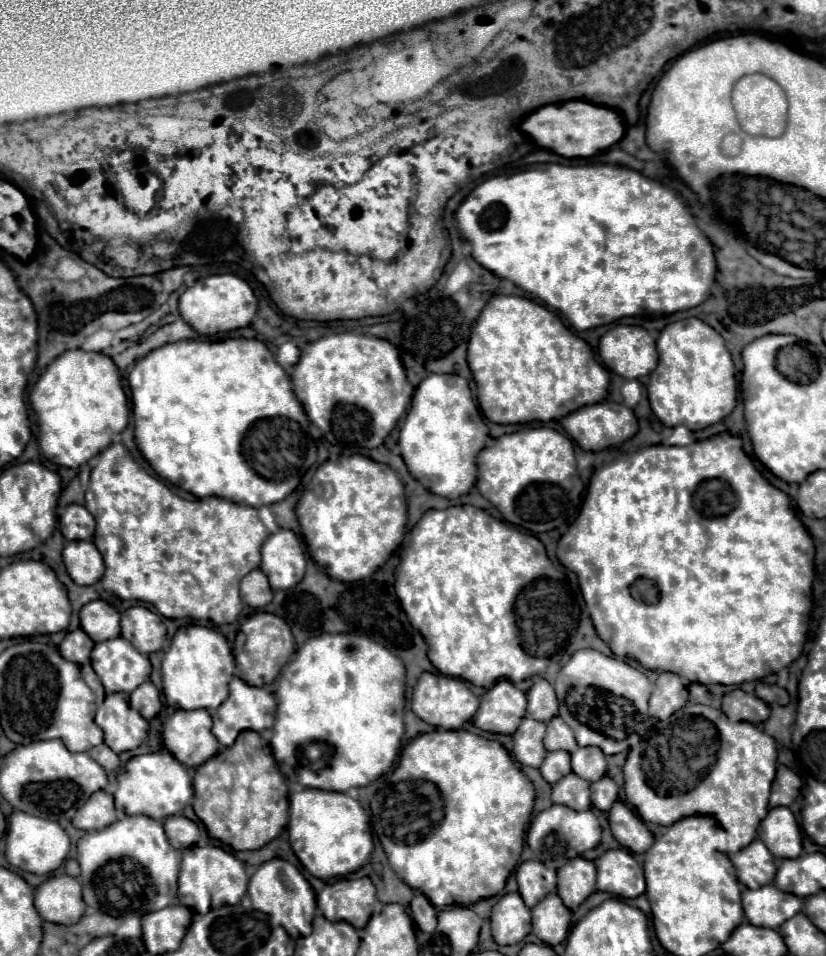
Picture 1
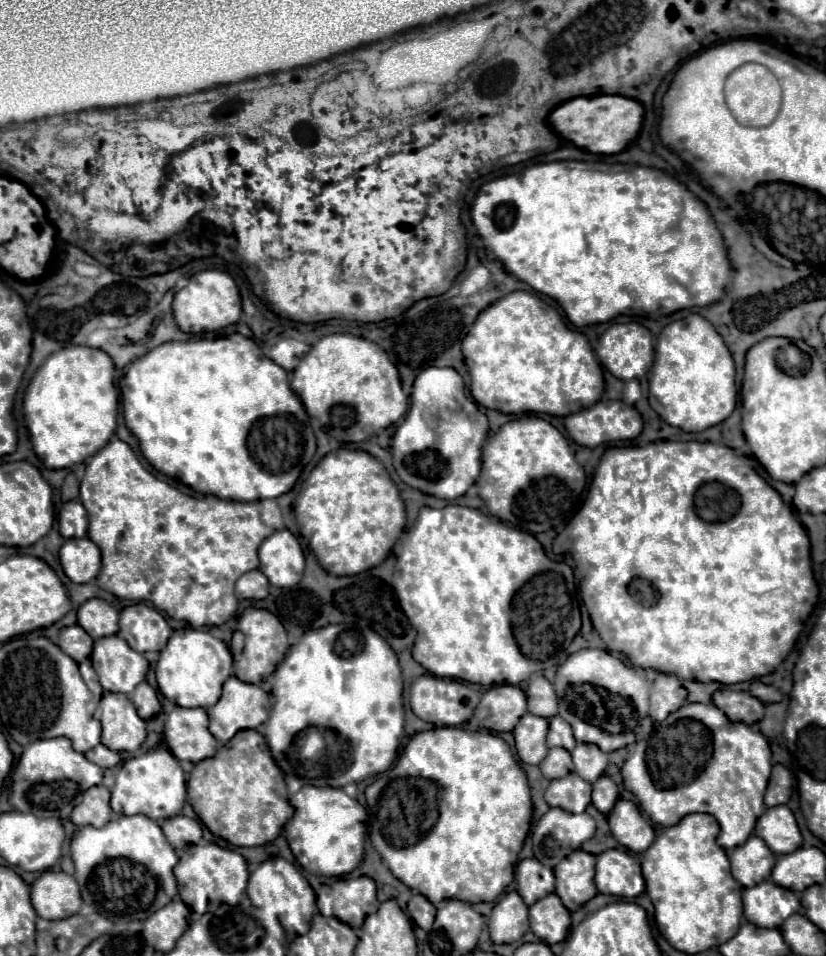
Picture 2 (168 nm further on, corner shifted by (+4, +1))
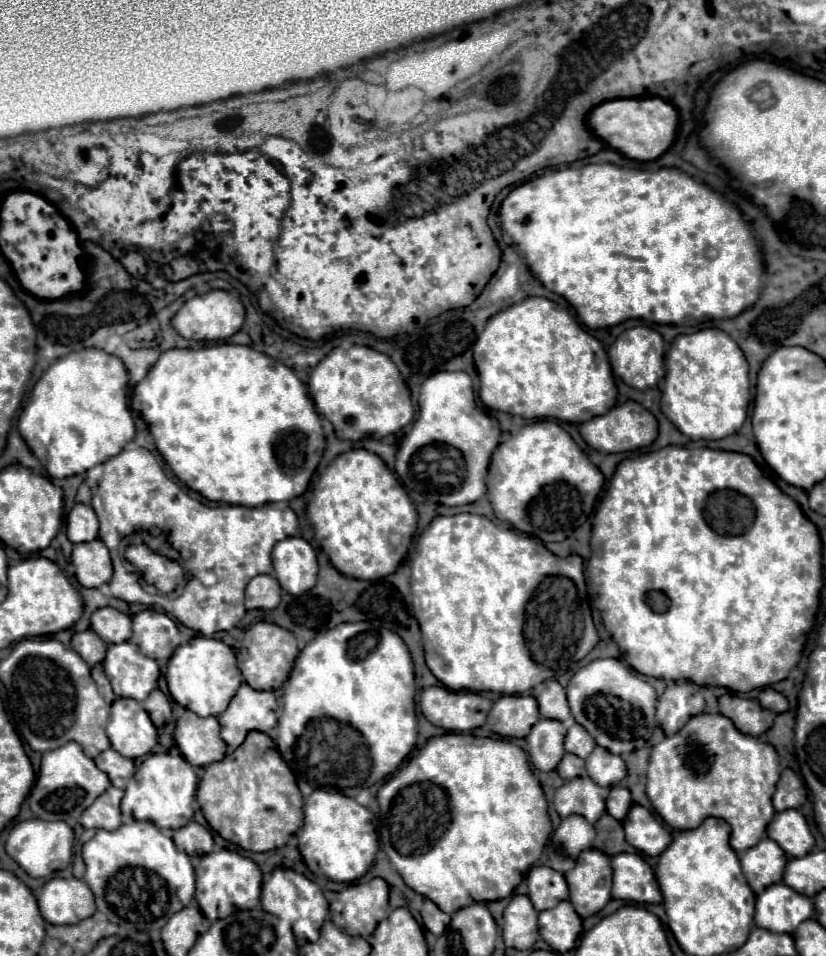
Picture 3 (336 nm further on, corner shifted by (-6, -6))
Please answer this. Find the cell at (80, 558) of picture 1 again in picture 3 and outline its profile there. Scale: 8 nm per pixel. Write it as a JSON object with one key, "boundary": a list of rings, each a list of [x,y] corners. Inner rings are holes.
{"boundary":[[[101,540],[75,544],[71,562],[75,566],[75,576],[79,584],[83,584],[85,588],[99,588],[113,576],[111,556]]]}

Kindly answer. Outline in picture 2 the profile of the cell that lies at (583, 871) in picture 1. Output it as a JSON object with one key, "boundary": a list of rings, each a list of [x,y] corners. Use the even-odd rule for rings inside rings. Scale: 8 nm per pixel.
{"boundary":[[[577,849],[567,855],[553,871],[557,879],[555,893],[569,911],[579,909],[597,895],[597,887],[593,885],[595,855]]]}

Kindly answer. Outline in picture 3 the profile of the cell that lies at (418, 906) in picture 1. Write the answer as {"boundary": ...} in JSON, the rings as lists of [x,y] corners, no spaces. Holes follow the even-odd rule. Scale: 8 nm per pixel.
{"boundary":[[[425,900],[423,910],[421,910],[421,918],[423,918],[425,928],[427,928],[429,932],[433,932],[435,936],[443,934],[445,928],[449,926],[449,922],[451,922],[451,916],[445,914],[443,910],[439,910],[439,906],[433,904],[431,900]]]}

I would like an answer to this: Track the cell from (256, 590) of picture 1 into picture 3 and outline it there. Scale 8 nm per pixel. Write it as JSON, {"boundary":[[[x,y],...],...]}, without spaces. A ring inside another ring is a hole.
{"boundary":[[[259,574],[251,578],[245,588],[245,608],[247,610],[273,610],[281,602],[281,586],[271,574]]]}

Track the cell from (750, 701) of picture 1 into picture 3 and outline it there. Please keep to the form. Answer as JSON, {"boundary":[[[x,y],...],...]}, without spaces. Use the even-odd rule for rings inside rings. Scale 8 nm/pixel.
{"boundary":[[[733,692],[723,694],[719,698],[719,708],[721,708],[721,714],[727,716],[739,732],[749,736],[765,734],[775,720],[775,714],[771,710],[761,708],[757,700],[739,698]]]}

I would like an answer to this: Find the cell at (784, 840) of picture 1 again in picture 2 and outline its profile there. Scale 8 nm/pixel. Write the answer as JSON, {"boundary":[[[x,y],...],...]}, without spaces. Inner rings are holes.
{"boundary":[[[777,805],[767,809],[761,815],[761,819],[757,819],[755,835],[761,835],[767,847],[777,855],[797,851],[803,841],[797,821],[787,805]]]}

